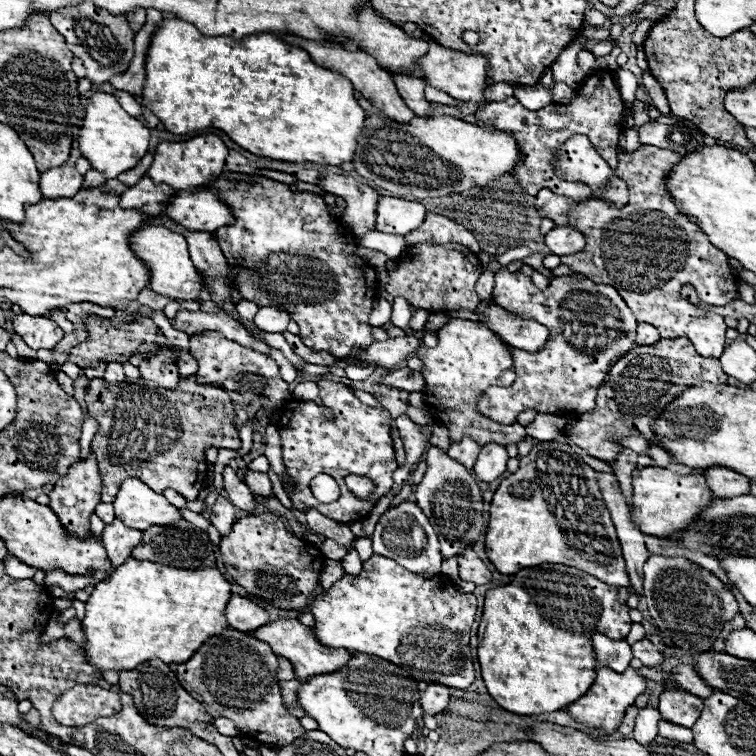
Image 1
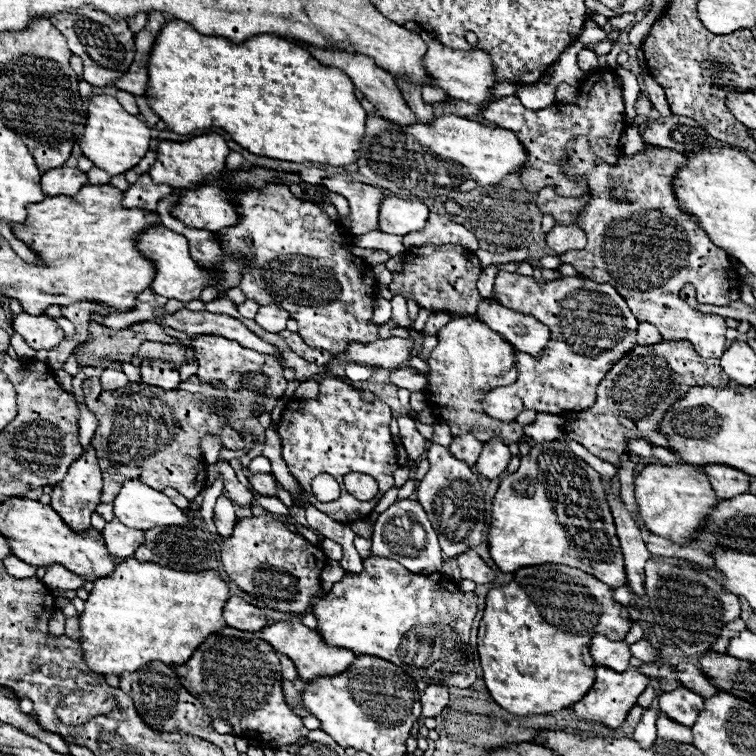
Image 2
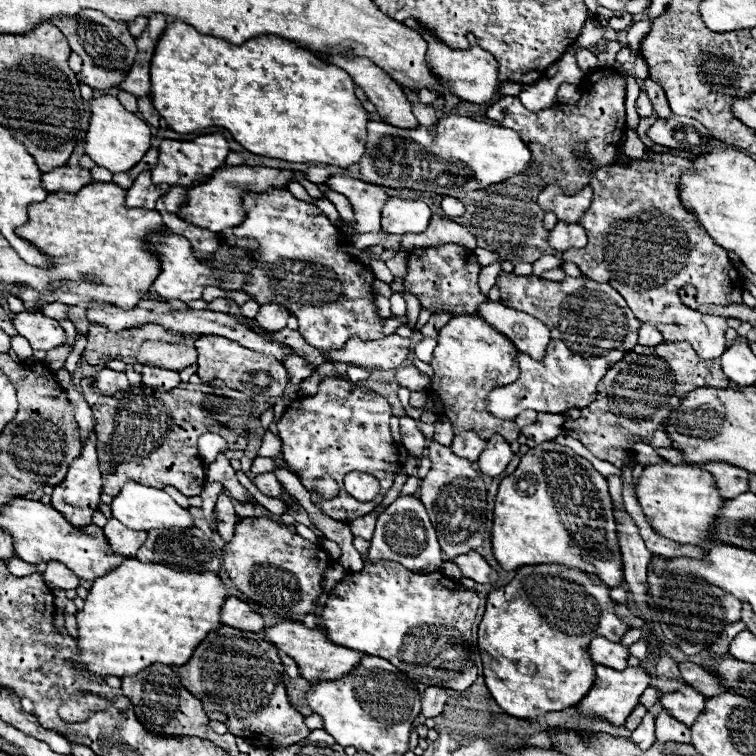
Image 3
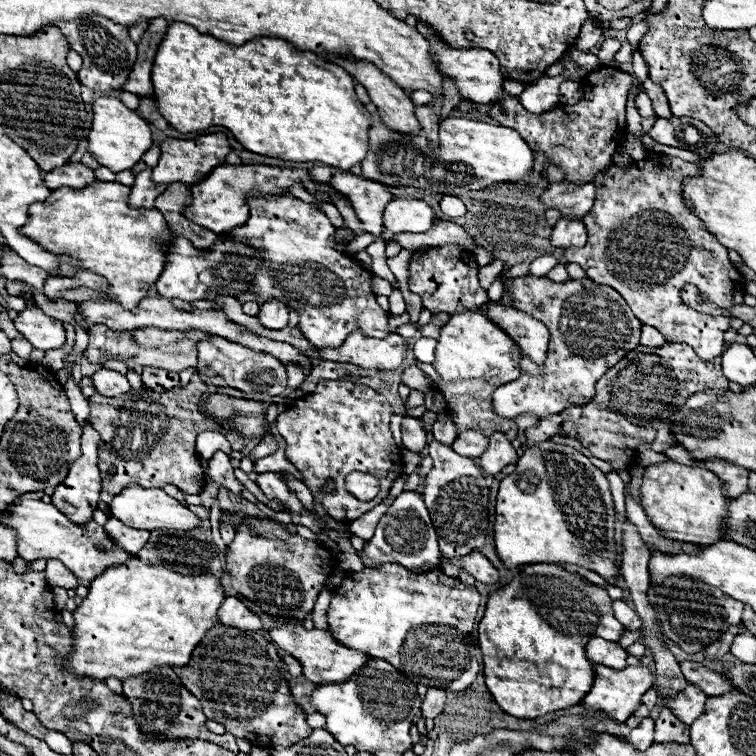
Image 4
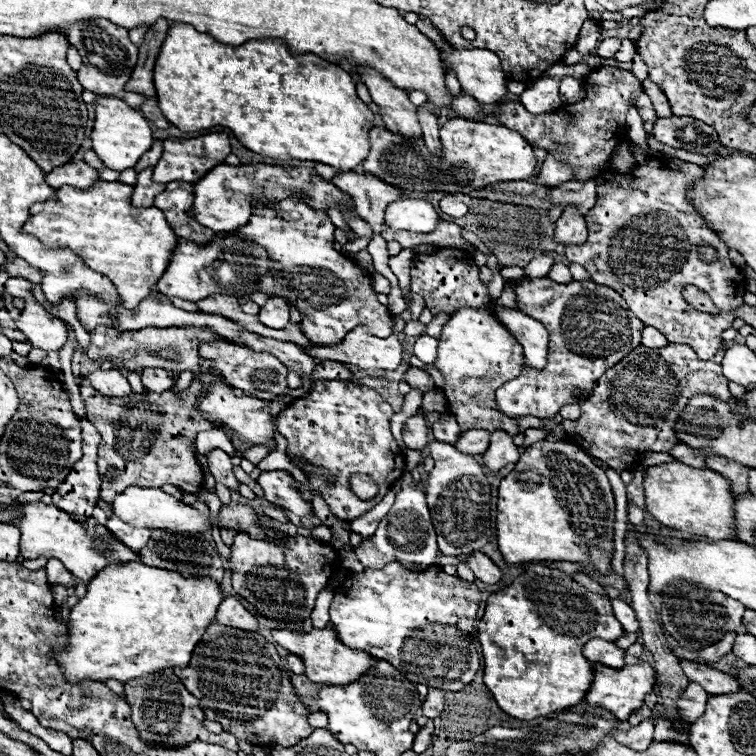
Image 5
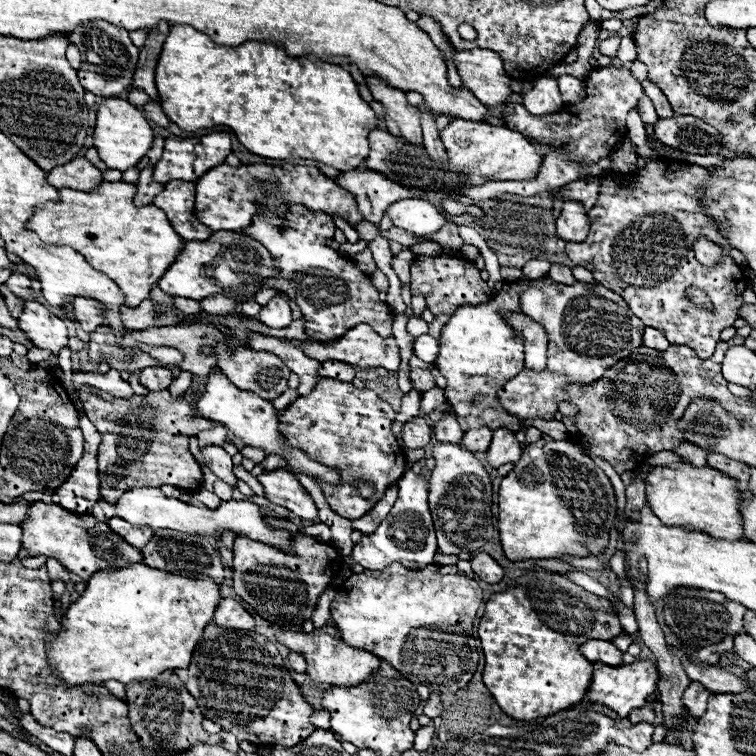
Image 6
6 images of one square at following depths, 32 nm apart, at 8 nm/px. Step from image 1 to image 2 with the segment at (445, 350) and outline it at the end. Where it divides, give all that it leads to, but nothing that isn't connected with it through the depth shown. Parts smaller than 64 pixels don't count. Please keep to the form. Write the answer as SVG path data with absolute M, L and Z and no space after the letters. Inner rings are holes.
M454 318L438 332L438 346L426 358L430 372L426 372L428 386L426 398L430 404L440 408L438 418L442 418L452 432L452 438L462 434L474 434L480 442L490 442L492 436L500 438L506 444L518 442L524 436L520 424L498 422L482 414L480 400L486 390L494 386L510 386L516 380L514 366L514 348L500 338L498 332L490 330L484 322L474 318Z

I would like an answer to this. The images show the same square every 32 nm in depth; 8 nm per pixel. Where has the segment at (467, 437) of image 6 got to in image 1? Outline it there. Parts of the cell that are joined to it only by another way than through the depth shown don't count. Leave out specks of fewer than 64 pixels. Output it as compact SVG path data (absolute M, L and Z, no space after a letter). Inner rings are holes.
M464 438L462 442L452 444L452 446L448 448L448 456L454 458L456 462L460 462L466 470L472 470L478 452L480 452L480 448L478 448L476 442L472 442L470 438Z

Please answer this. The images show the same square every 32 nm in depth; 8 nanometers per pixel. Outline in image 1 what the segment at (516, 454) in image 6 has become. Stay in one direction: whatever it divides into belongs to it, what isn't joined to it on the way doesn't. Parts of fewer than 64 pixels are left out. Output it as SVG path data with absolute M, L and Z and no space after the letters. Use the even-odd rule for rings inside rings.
M486 444L476 460L474 466L474 474L478 482L494 482L496 478L500 478L506 470L506 462L508 462L508 454L506 448L500 444Z

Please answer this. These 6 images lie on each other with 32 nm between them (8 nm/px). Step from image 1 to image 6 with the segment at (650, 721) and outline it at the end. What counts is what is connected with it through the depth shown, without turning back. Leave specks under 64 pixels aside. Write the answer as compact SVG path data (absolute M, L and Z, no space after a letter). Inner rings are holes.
M640 722L632 728L616 728L612 732L612 740L618 742L620 746L628 746L636 752L642 752L652 744L652 734L654 734L654 724Z

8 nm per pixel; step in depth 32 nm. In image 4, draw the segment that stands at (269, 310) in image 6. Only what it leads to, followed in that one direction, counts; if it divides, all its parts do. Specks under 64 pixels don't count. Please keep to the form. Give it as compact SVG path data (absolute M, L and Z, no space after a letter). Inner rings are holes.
M270 300L260 306L258 320L268 330L282 330L288 326L288 308L278 300Z

